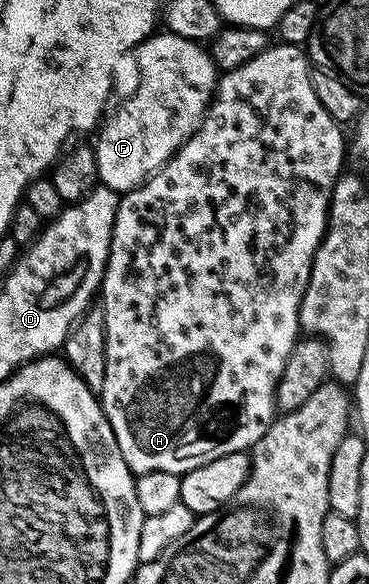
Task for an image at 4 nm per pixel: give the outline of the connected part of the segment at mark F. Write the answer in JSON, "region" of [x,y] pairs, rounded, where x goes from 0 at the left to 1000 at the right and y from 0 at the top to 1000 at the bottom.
{"region":[[[423,55],[366,80],[360,99],[377,104],[377,149],[358,168],[339,170],[312,190],[304,187],[276,204],[263,223],[268,238],[252,243],[268,310],[314,329],[369,325],[382,313],[423,298],[528,231],[528,221],[550,207],[550,197],[583,166],[583,106],[537,72],[501,68],[501,62],[461,55]]]}

